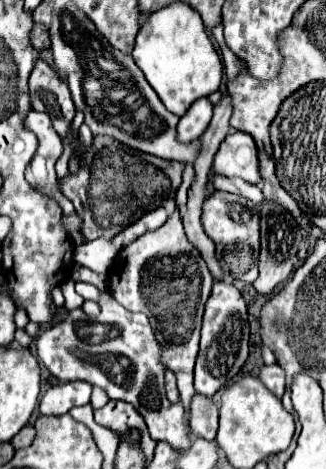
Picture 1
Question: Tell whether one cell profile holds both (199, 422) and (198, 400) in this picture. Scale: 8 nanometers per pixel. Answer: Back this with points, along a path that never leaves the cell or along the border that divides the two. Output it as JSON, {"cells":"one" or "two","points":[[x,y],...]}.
{"cells":"one","points":[[198,411]]}

